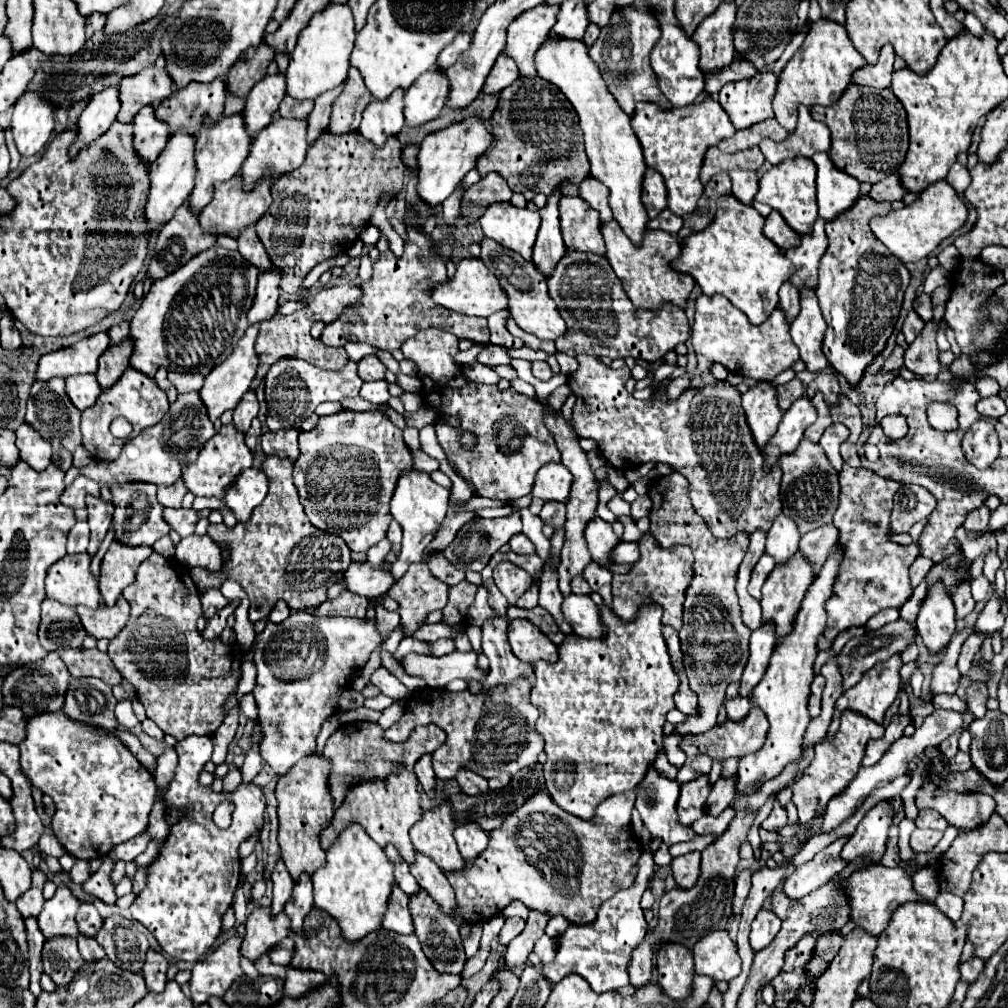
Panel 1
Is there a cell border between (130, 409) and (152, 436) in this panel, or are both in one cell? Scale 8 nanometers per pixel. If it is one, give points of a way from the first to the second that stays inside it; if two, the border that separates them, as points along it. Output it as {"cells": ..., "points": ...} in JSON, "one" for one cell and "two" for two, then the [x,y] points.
{"cells":"two","points":[[94,460],[109,462],[117,459],[125,443],[135,439],[147,427],[161,422],[165,413],[169,411],[170,403]]}

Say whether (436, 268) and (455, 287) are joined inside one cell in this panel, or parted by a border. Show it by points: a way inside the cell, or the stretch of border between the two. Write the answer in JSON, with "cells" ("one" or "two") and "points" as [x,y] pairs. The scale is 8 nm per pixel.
{"cells":"two","points":[[448,278],[443,282],[430,286],[430,298],[437,305],[446,307],[451,311],[466,316],[488,318]]}

